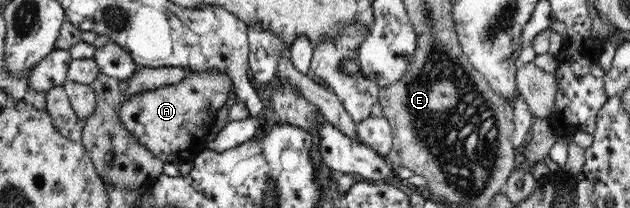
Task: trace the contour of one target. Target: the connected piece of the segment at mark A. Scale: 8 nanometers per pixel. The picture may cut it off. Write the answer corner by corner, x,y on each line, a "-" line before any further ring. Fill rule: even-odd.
226,70
188,71
183,80
178,83
135,93
123,98
118,104
117,113
119,114
117,116
119,122
127,129
128,135
136,144
148,149
156,159
164,164
174,163
179,165
180,163
186,163
186,161
193,161
199,153
205,151
209,145
207,137
210,126
214,123
218,111
234,101
233,97
234,84
232,84

